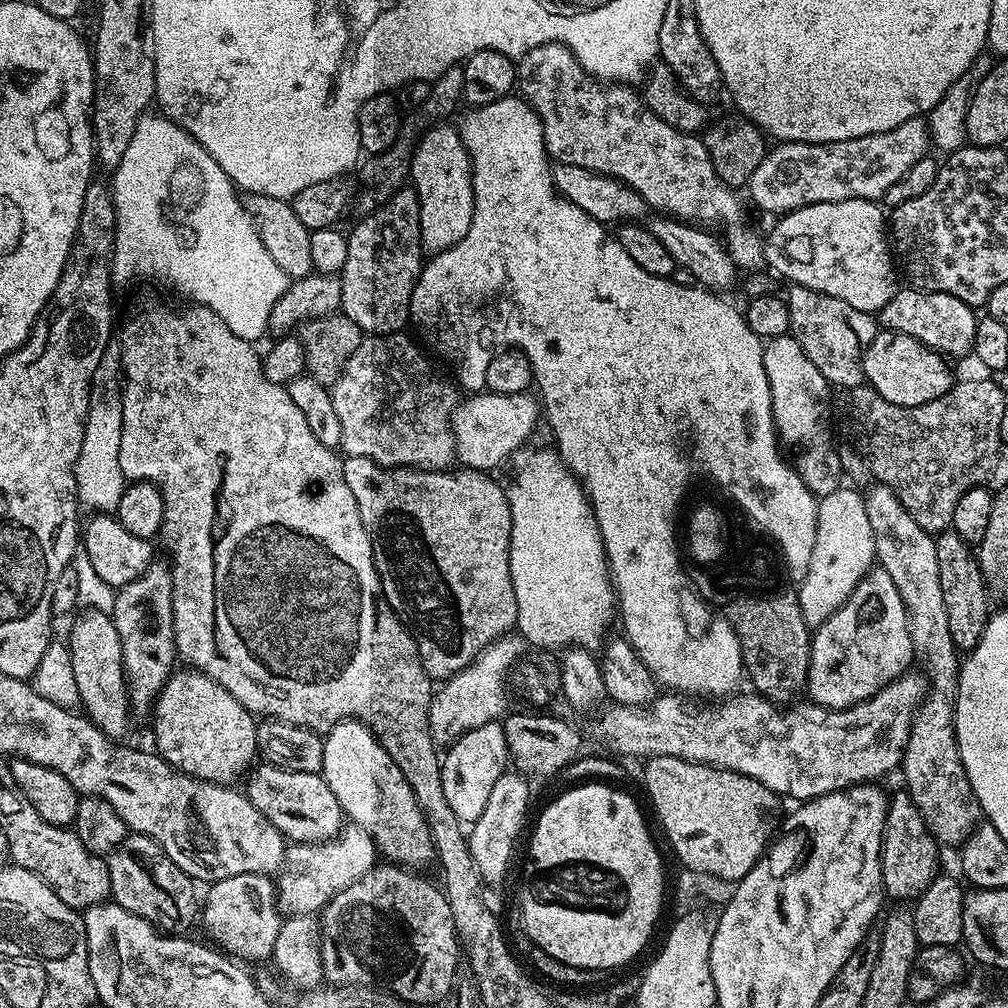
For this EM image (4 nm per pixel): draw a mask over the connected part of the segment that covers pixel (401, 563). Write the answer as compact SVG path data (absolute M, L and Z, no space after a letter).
M348 456L343 461L346 486L350 486L350 494L354 494L354 502L358 502L358 514L370 534L372 553L376 569L380 575L380 588L392 611L404 621L407 629L416 640L416 649L420 651L420 661L433 681L443 682L448 677L458 674L466 666L478 659L485 650L501 636L509 635L516 628L518 618L518 602L514 598L514 582L510 578L510 538L512 537L512 515L505 485L491 480L491 475L483 471L473 470L433 470L431 468L384 468L370 458Z

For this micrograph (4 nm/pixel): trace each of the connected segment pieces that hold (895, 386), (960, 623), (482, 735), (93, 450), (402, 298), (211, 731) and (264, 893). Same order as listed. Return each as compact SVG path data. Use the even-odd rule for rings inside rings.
M880 330L864 352L864 379L886 402L894 402L894 406L922 406L934 402L934 398L942 398L954 383L951 366L939 354L912 332Z
M945 530L935 537L935 541L939 578L942 581L943 601L946 604L947 622L952 633L952 641L959 651L969 652L976 648L988 624L990 615L986 598L988 588L981 574L975 551L958 533Z
M493 722L486 726L478 726L465 736L460 736L443 753L440 769L442 770L442 790L446 794L446 802L450 802L450 810L458 814L465 825L471 826L486 810L486 802L498 778L509 767L510 757L503 723ZM448 752L448 753L447 753Z
M119 403L96 404L88 409L88 418L84 421L82 450L76 459L76 494L81 505L84 504L96 514L115 513L126 487L122 466L118 462L118 446L122 442Z
M405 186L401 192L396 192L388 201L386 199L373 209L372 212L367 213L363 217L364 221L357 226L353 232L347 233L348 237L348 253L346 254L346 266L344 271L339 275L340 281L342 282L342 302L340 303L342 314L346 318L350 318L350 322L354 322L360 328L360 331L365 334L375 334L378 336L387 336L389 332L398 332L403 329L405 325L409 323L410 317L408 314L408 307L412 301L412 291L416 285L416 281L420 279L420 270L422 267L422 259L420 255L425 255L426 249L420 242L420 203L416 197L416 190L411 186Z
M176 670L168 677L150 713L152 732L156 735L155 751L171 768L177 768L199 780L231 785L236 782L232 780L238 779L240 775L241 779L257 759L257 717L248 712L246 706L242 706L242 702L238 702L238 698L230 694L230 690L222 690L222 686L218 686L218 682L214 682L214 678L210 678L205 672L184 671L188 672Z
M256 872L231 875L230 878L213 881L207 888L209 890L202 920L207 934L214 940L212 942L222 944L221 949L227 955L241 961L267 961L272 955L282 923L282 916L276 905L275 881Z

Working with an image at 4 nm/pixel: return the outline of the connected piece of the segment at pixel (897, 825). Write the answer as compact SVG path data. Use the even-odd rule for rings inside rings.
M906 790L896 793L893 791L884 823L884 848L880 852L884 892L889 897L897 896L900 900L915 901L938 875L936 867L940 864L939 850L941 851L938 841L928 829L928 823L912 801L912 796Z

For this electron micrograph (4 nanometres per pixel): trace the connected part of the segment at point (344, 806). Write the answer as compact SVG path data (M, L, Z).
M340 720L323 737L322 775L334 790L338 806L355 827L366 830L376 843L377 853L385 861L400 866L433 863L432 835L426 818L410 790L410 782L402 778L402 770L386 754L378 738L360 720Z

